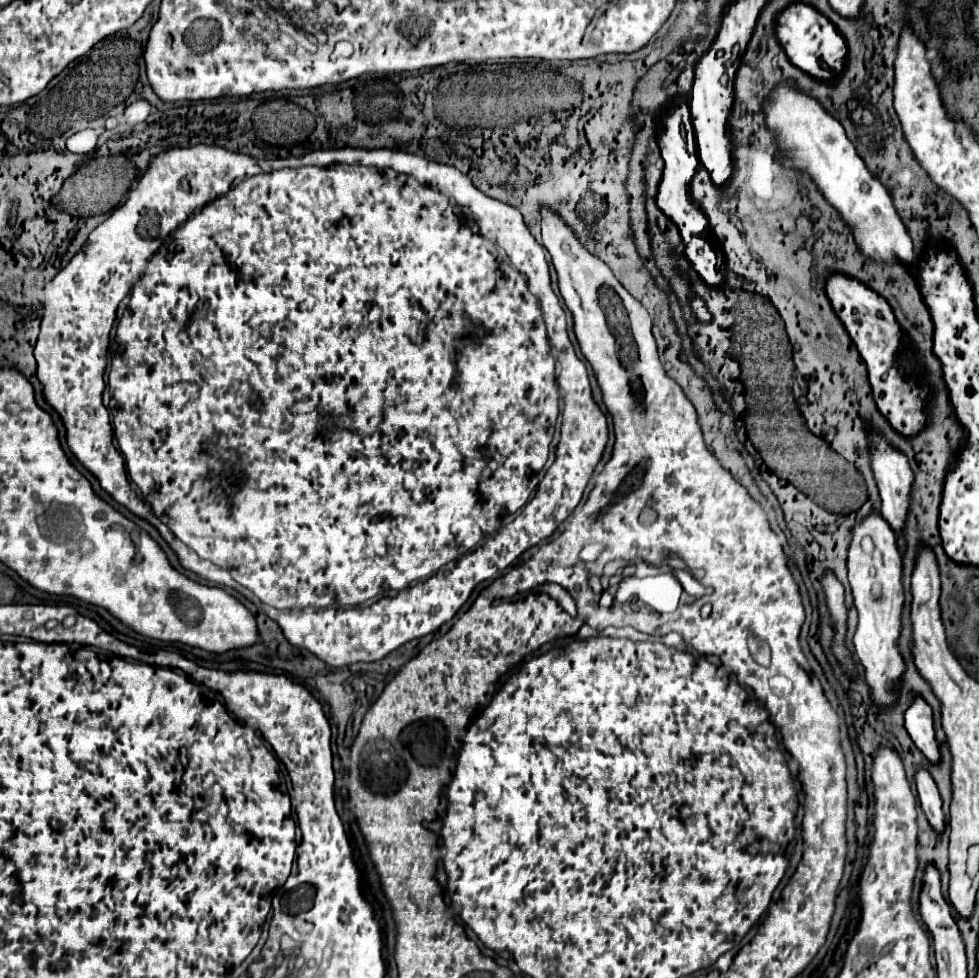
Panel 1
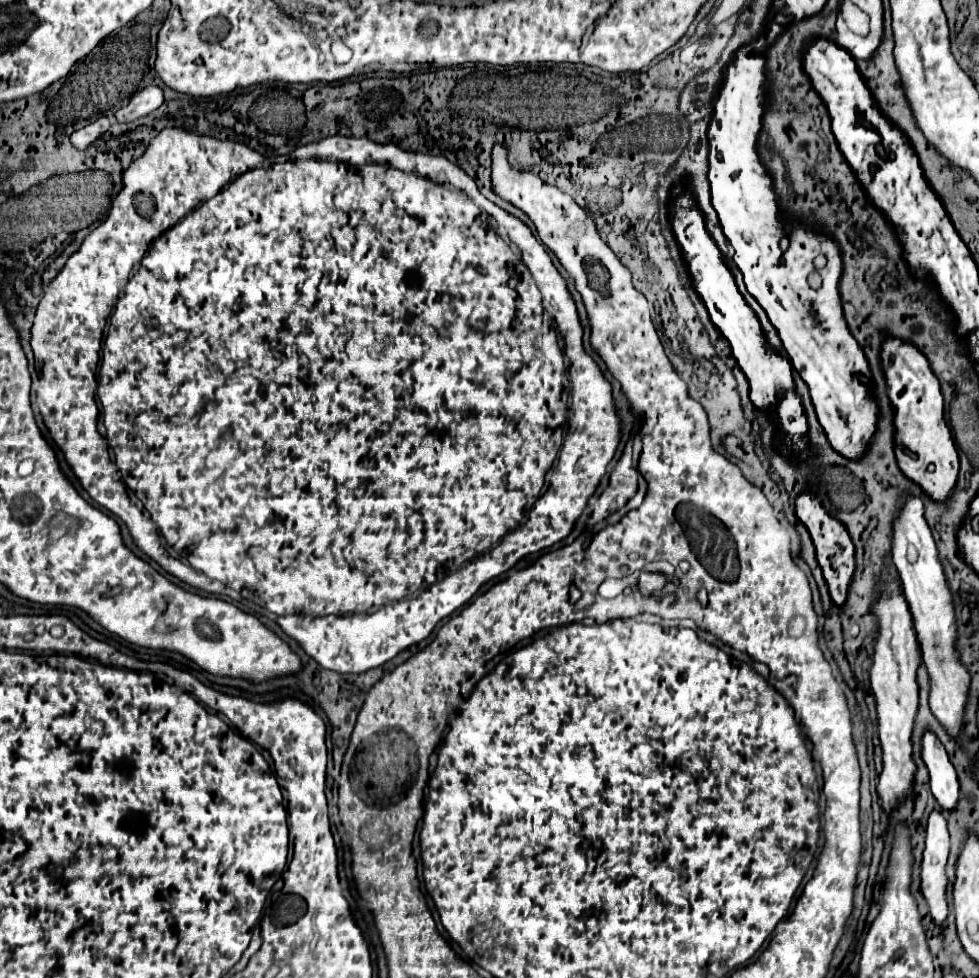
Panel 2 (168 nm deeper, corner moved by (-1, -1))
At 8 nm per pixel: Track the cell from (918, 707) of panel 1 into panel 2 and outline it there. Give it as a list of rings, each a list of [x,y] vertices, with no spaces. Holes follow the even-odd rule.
[[[924,730],[922,738],[922,760],[930,774],[930,788],[938,804],[946,810],[952,810],[958,802],[958,776],[954,766],[948,760],[948,754],[932,730]]]

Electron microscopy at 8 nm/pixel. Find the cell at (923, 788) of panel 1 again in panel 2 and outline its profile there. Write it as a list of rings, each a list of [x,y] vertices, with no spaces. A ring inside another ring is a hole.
[[[932,810],[928,816],[926,826],[926,848],[924,848],[924,860],[922,860],[922,894],[928,900],[930,914],[936,924],[942,924],[948,906],[946,906],[946,858],[950,850],[950,838],[946,828],[946,818],[940,810]]]

